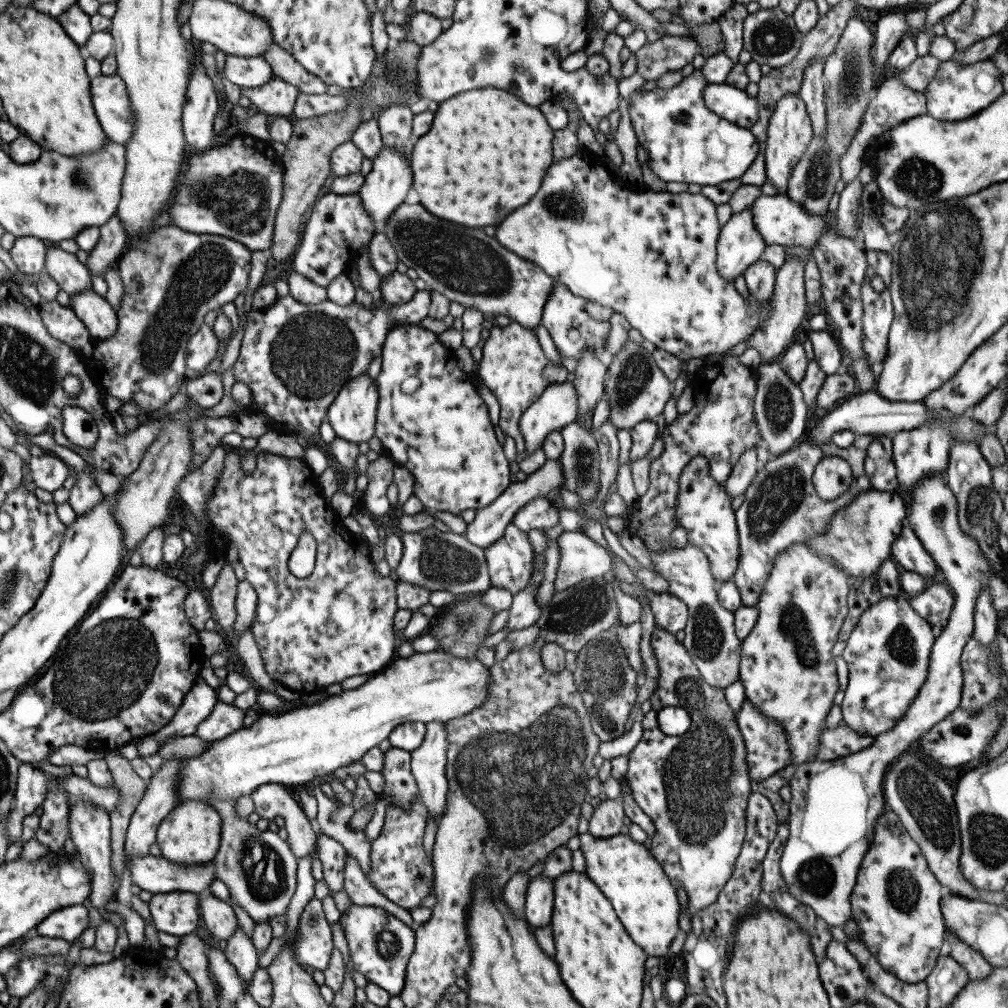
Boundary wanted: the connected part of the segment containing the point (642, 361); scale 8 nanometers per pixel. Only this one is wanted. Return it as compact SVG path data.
M627 341L624 347L612 357L608 365L604 381L604 397L609 400L609 416L607 420L615 426L615 430L630 430L643 420L655 420L662 414L665 402L669 400L671 383L657 368L652 353L641 345Z

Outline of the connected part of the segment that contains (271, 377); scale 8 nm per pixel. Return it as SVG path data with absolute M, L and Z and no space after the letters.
M416 290L411 300L400 305L381 305L377 302L369 308L355 303L339 306L325 299L323 302L306 305L297 302L291 295L277 297L275 302L259 311L249 310L245 314L245 326L240 343L240 352L232 364L234 382L242 382L249 388L252 402L259 413L265 415L271 425L285 426L294 431L305 431L317 435L324 414L339 389L353 377L366 372L367 365L374 356L380 354L382 344L393 323L419 323L428 316L431 300L430 290Z

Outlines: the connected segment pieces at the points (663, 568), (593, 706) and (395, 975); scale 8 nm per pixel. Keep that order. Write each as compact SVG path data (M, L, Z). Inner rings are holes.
M689 543L683 549L671 549L661 553L645 549L645 552L651 558L651 571L657 572L667 581L666 592L682 600L688 608L688 617L683 629L684 638L680 643L705 682L723 690L738 678L741 641L734 631L733 613L723 608L717 600L717 582L711 574L705 554Z
M617 626L600 632L576 653L575 669L572 676L577 692L589 717L593 733L601 741L610 741L622 735L629 710L633 708L636 694L636 672L629 666L617 637Z
M355 904L341 912L338 923L345 936L353 971L388 992L391 997L397 996L403 988L405 968L414 949L414 930L383 908Z

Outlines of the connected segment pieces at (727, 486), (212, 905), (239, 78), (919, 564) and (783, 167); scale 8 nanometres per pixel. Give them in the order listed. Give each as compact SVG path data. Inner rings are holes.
M753 449L741 453L737 463L732 465L729 477L722 484L725 493L727 493L727 497L733 499L745 493L745 490L754 481L757 471L756 461L756 452Z
M215 896L201 898L198 901L198 913L205 928L217 942L227 942L229 936L237 930L238 925L230 904L218 900Z
M233 56L224 58L223 74L230 83L240 88L261 88L273 78L273 72L262 56Z
M903 524L900 535L891 545L890 558L897 566L904 568L905 571L915 572L923 578L939 578L934 561L925 553L921 542L915 533Z
M797 93L784 94L774 104L766 124L766 139L761 150L764 158L766 182L775 186L779 193L786 192L789 173L800 159L812 137L812 126L803 99Z

